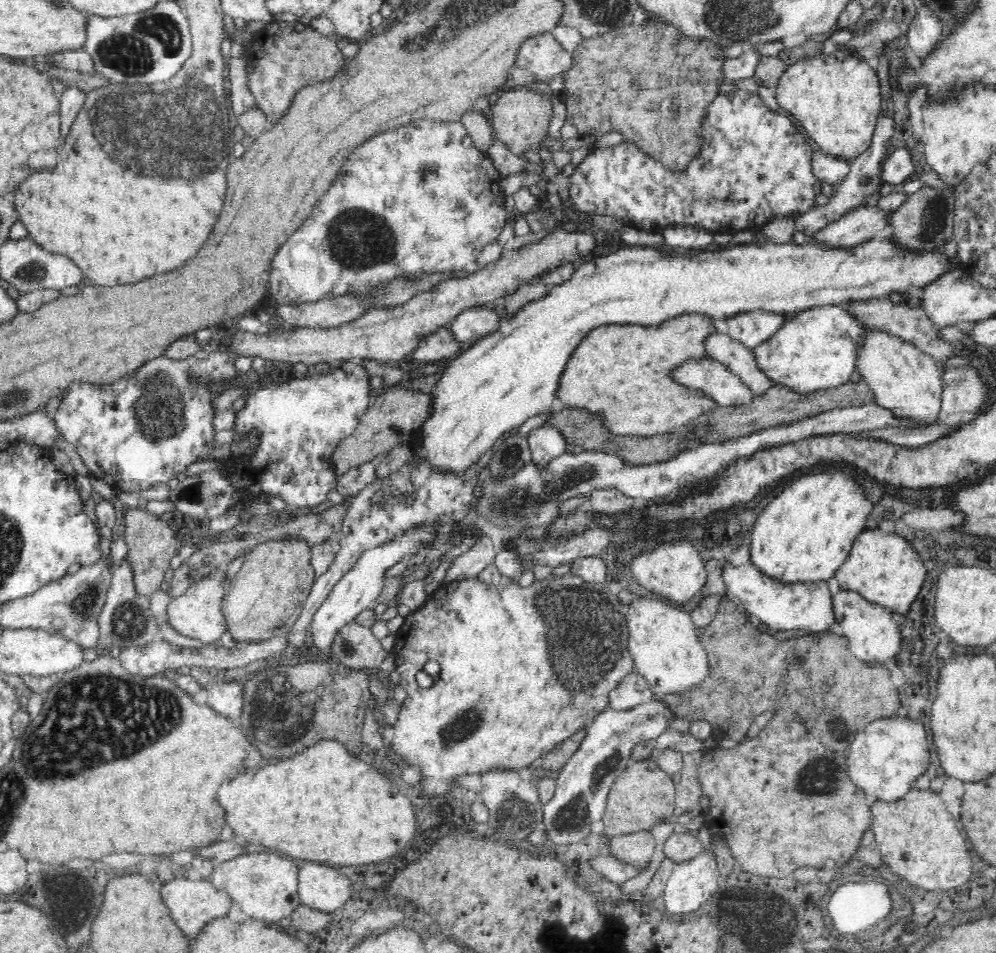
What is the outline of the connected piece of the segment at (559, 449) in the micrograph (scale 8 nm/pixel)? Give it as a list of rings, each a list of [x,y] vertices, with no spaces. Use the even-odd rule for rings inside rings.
[[[547,422],[528,432],[529,449],[532,461],[538,465],[545,465],[550,459],[562,454],[566,450],[566,439],[556,426]]]

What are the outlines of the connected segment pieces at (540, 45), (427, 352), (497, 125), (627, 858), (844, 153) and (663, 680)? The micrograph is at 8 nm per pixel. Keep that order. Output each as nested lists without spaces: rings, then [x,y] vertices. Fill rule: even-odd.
[[[550,32],[526,40],[518,52],[516,67],[533,73],[538,81],[548,83],[554,74],[565,74],[573,64],[573,51],[566,49]]]
[[[444,326],[436,332],[424,338],[421,344],[414,350],[410,358],[420,360],[424,365],[428,363],[439,364],[440,361],[450,359],[459,349],[459,342],[454,340],[449,333],[448,326]]]
[[[524,84],[502,93],[491,108],[491,124],[497,140],[515,155],[525,154],[530,146],[541,142],[550,130],[554,116],[552,100],[538,88],[526,88]]]
[[[650,830],[616,835],[610,840],[610,852],[618,861],[634,866],[638,871],[650,868],[652,854],[656,850],[656,840]]]
[[[828,50],[788,65],[775,86],[779,106],[792,114],[824,153],[854,162],[870,146],[880,112],[880,79],[856,54]]]
[[[638,596],[626,608],[626,623],[628,628],[627,651],[633,660],[634,670],[642,674],[650,684],[653,694],[663,696],[668,693],[678,693],[691,690],[707,676],[709,662],[704,652],[704,646],[698,639],[697,628],[691,620],[691,614],[681,610],[680,605],[670,600],[664,602],[659,596]]]

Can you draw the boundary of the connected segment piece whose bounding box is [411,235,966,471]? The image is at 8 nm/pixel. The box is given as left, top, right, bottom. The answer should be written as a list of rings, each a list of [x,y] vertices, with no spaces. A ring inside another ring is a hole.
[[[892,235],[882,238],[873,238],[857,245],[849,247],[832,247],[820,241],[816,243],[773,243],[756,241],[752,244],[734,244],[731,248],[721,251],[706,251],[696,256],[689,254],[666,253],[660,252],[652,247],[630,247],[622,245],[618,250],[610,252],[607,255],[595,255],[595,257],[587,260],[576,270],[576,273],[563,284],[556,285],[546,296],[533,300],[525,304],[515,315],[504,317],[498,323],[494,331],[486,336],[477,339],[476,343],[466,351],[462,352],[458,358],[451,361],[445,368],[441,378],[437,381],[435,388],[432,390],[434,395],[434,413],[433,416],[421,427],[415,438],[411,441],[412,457],[416,455],[426,455],[430,459],[430,463],[434,467],[442,467],[442,469],[450,469],[452,471],[461,471],[475,463],[485,453],[490,453],[495,445],[514,428],[524,424],[528,418],[538,416],[542,413],[549,412],[552,402],[558,397],[558,388],[562,374],[566,370],[566,364],[570,357],[574,354],[574,350],[578,348],[578,344],[588,336],[590,330],[600,328],[600,326],[610,325],[640,325],[640,326],[658,326],[662,322],[672,320],[684,313],[700,313],[708,315],[712,318],[734,318],[738,314],[749,313],[753,310],[763,310],[774,314],[784,314],[786,312],[799,313],[800,311],[819,306],[846,306],[850,302],[860,302],[869,300],[870,298],[888,298],[890,292],[894,292],[895,296],[899,294],[910,294],[912,290],[926,290],[926,288],[934,285],[936,281],[940,281],[944,276],[954,273],[955,271],[965,271],[965,262],[962,261],[960,255],[948,256],[948,252],[943,245],[934,247],[933,249],[924,249],[914,251],[910,247],[902,245]]]

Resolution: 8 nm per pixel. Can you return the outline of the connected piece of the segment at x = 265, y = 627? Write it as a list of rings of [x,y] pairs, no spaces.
[[[298,533],[265,540],[246,552],[245,561],[234,574],[222,602],[228,632],[236,643],[258,642],[290,634],[316,579],[311,558],[311,546]]]

